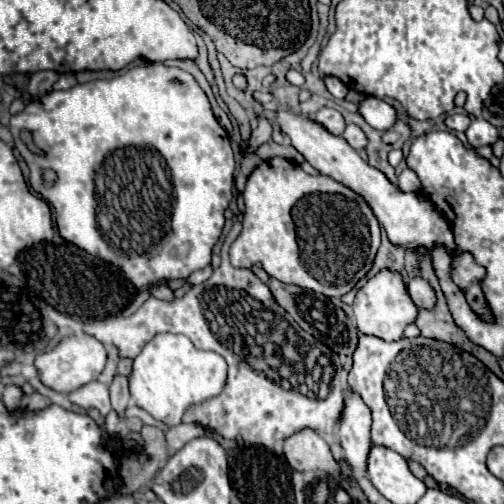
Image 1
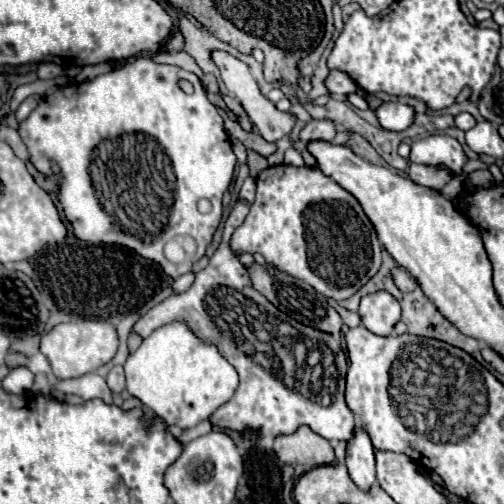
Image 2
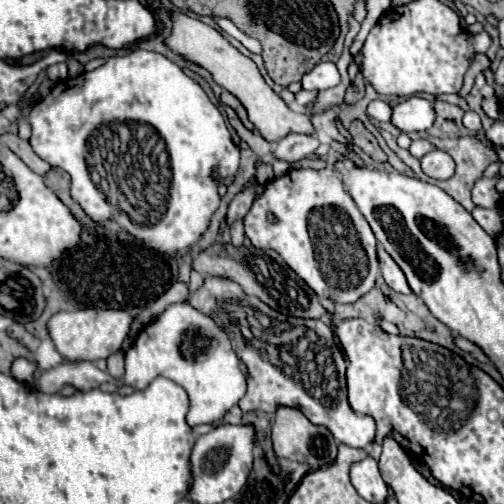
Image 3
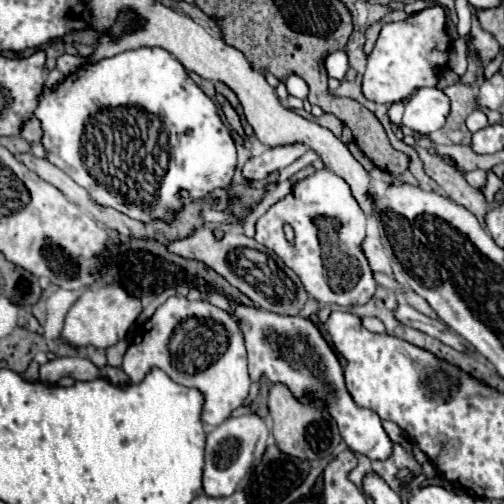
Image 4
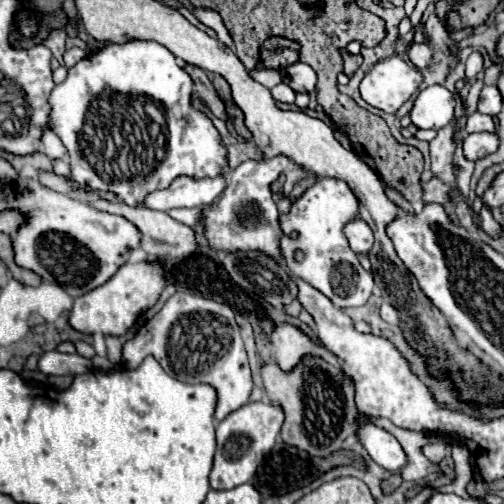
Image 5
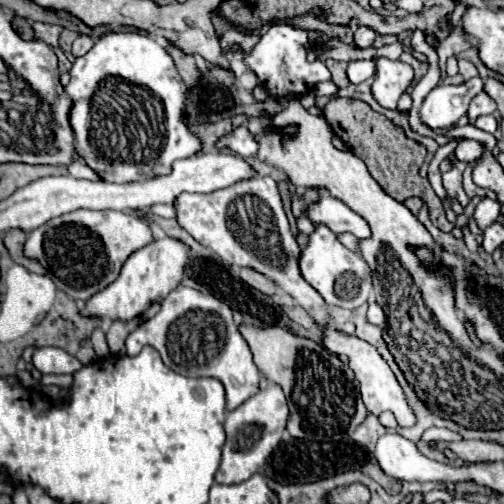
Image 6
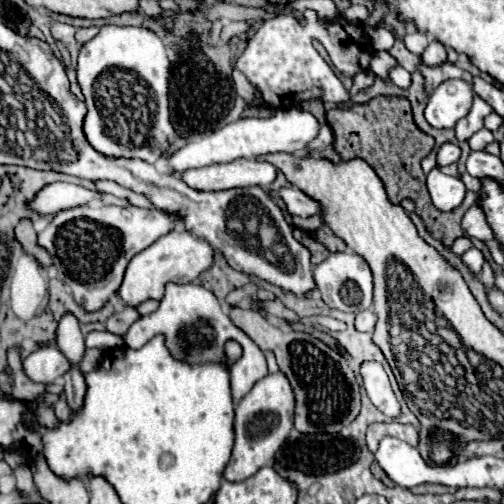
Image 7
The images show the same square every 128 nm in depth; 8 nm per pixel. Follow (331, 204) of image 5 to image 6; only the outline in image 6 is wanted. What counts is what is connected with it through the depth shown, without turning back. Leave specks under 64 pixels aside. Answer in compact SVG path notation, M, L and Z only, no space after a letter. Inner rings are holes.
M314 224L314 232L308 236L308 244L300 250L300 274L316 288L330 306L358 308L362 306L372 290L372 276L368 264L348 250L338 236L326 224Z

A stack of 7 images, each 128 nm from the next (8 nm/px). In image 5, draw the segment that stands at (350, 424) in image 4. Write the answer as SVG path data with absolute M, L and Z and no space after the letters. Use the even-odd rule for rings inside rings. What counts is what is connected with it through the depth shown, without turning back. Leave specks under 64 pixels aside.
M286 322L274 324L270 342L274 344L274 360L284 372L292 372L292 368L296 368L304 356L316 354L318 350L308 334L304 334L298 326ZM370 418L360 420L356 438L366 448L370 458L376 464L380 464L382 468L394 472L394 470L402 470L406 466L406 454L404 454L400 442L390 432L376 426Z

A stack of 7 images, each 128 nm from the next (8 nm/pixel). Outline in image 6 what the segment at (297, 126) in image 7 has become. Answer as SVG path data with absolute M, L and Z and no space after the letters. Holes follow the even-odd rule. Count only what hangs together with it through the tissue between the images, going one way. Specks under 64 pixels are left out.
M240 126L240 128L232 130L228 136L224 136L224 138L216 144L216 148L224 148L224 146L228 146L230 150L234 150L234 152L236 152L238 156L242 156L242 158L246 158L246 156L256 156L256 152L258 152L258 144L256 144L254 136L248 132L246 126Z

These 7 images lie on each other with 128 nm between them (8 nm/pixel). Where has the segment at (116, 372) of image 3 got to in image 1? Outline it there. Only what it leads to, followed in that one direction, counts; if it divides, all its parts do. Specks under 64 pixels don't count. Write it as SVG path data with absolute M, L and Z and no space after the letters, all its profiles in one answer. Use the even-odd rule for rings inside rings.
M114 376L112 384L110 384L110 400L112 400L112 410L124 418L130 394L128 394L128 380L124 376Z

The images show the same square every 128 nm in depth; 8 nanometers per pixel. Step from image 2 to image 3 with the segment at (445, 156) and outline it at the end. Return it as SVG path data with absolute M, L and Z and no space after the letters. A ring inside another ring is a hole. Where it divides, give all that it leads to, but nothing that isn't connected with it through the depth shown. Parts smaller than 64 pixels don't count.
M414 140L412 146L410 146L410 154L412 154L414 158L422 158L424 154L428 154L428 152L434 150L434 148L436 148L436 146L430 144L428 140Z

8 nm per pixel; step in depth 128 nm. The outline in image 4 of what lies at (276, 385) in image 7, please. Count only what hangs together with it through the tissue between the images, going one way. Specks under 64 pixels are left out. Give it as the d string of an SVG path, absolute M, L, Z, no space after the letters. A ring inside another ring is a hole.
M246 414L238 418L228 418L220 426L208 432L206 436L206 448L204 448L204 476L202 486L206 496L230 496L238 490L242 490L248 484L250 470L264 454L268 438L266 422L256 414Z

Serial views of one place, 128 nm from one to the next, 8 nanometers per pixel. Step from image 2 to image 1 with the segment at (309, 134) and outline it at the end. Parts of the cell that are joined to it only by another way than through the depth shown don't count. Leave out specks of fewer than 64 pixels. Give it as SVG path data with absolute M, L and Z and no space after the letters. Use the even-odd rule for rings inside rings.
M322 108L316 116L314 116L316 122L320 122L328 132L332 132L334 136L342 136L346 124L344 124L344 118L338 110L334 108Z

